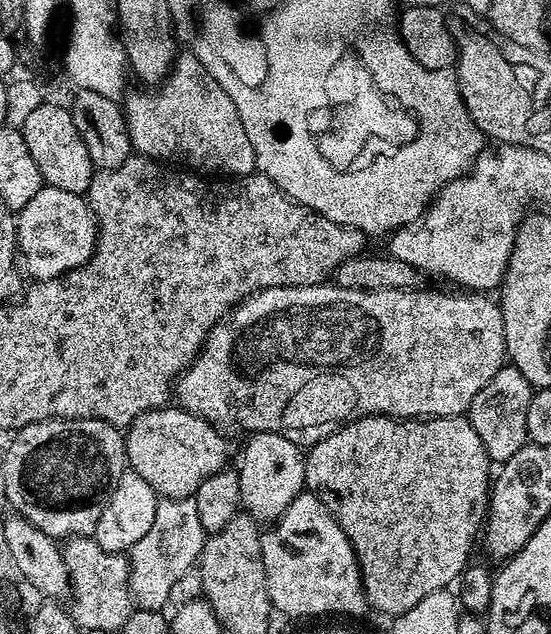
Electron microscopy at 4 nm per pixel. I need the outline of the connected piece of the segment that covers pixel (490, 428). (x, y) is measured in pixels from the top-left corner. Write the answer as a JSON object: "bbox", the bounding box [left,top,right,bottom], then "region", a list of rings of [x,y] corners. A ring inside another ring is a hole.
{"bbox":[465,363,533,463],"region":[[[504,363],[497,375],[493,375],[493,379],[489,379],[489,383],[485,383],[485,387],[477,391],[477,395],[473,395],[473,403],[467,408],[465,416],[471,422],[473,431],[477,431],[492,462],[502,463],[513,459],[513,455],[517,455],[517,451],[521,451],[521,447],[528,444],[525,419],[532,392],[533,386],[529,379],[525,379],[525,375],[521,375],[519,368]]]}

